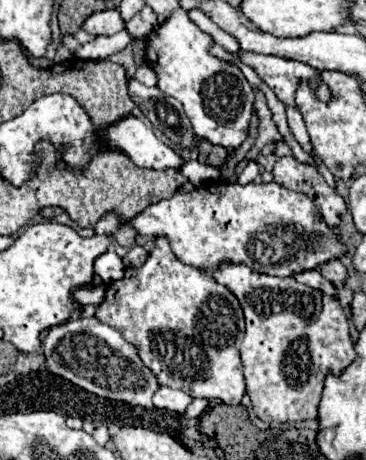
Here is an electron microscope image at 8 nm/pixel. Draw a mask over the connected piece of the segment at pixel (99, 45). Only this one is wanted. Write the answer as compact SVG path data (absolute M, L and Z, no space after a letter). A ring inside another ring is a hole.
M120 31L116 35L110 35L110 37L96 37L94 41L90 43L84 43L76 49L74 57L76 59L92 59L92 61L100 61L100 59L106 59L114 53L120 53L124 47L128 45L128 31Z

